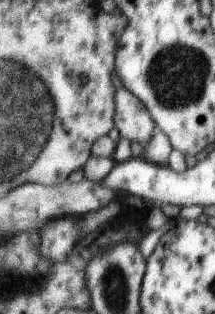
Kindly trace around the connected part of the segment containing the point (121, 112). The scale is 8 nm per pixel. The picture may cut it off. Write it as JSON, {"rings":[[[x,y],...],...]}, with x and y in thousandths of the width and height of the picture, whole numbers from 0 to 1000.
{"rings":[[[577,277],[540,287],[535,325],[535,389],[563,439],[605,452],[633,446],[660,462],[679,459],[712,433],[726,401],[660,325]]]}

